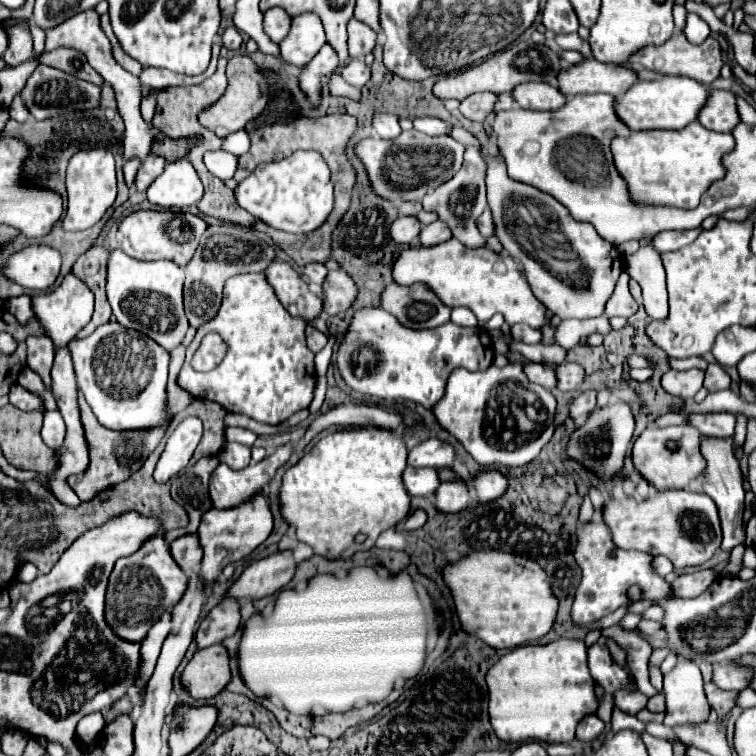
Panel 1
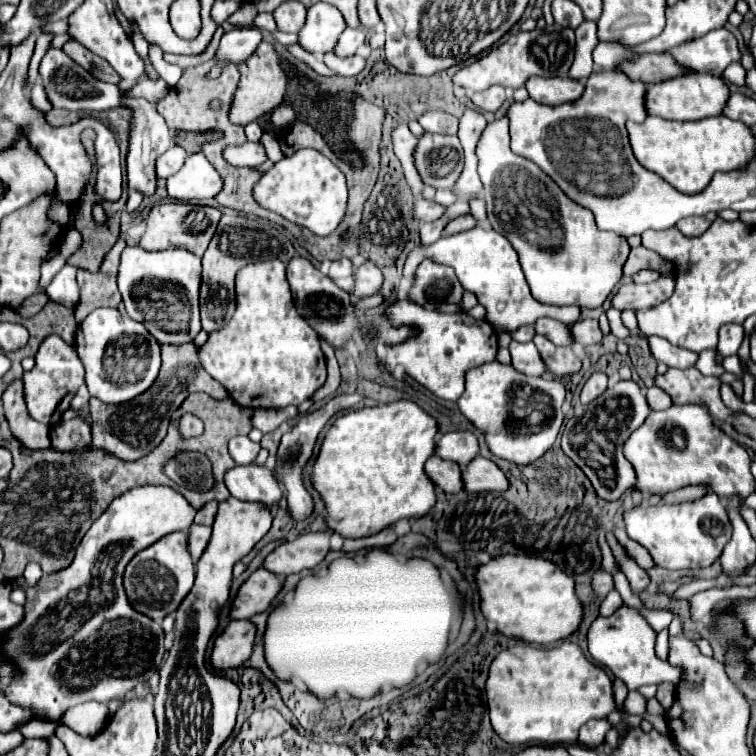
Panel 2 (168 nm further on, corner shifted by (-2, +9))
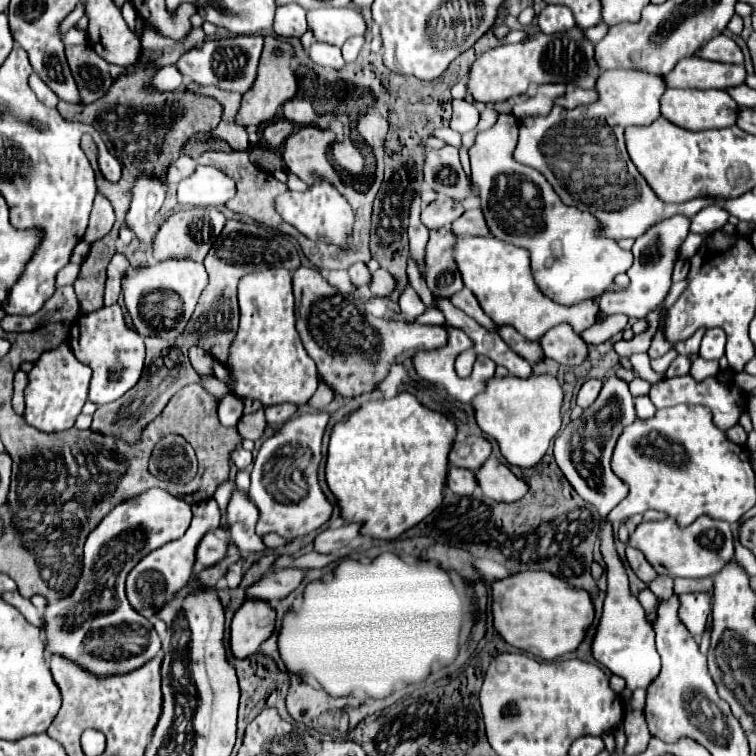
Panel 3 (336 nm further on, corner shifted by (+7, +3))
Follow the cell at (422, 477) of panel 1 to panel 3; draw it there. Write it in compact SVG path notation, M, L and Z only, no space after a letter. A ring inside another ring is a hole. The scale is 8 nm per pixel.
M451 467L447 473L447 487L455 493L455 495L471 495L475 491L475 475L469 469L459 469L459 467Z

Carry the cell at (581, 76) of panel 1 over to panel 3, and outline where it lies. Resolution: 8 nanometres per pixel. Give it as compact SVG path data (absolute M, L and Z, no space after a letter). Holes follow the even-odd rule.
M697 57L681 59L671 73L663 75L667 87L677 89L727 89L745 81L743 65L725 65Z

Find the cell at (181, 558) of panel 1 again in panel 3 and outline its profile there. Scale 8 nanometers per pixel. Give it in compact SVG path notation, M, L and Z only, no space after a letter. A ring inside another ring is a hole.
M209 531L209 533L205 533L205 537L197 545L197 553L195 553L197 562L195 560L193 566L194 575L210 567L204 565L215 565L225 555L227 543L229 543L229 539L221 531Z

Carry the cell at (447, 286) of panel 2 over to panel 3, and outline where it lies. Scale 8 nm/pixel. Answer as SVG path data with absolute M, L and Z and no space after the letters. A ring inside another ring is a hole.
M431 229L429 241L425 247L425 283L433 297L451 297L461 287L459 271L451 257L451 245L455 235L449 229Z

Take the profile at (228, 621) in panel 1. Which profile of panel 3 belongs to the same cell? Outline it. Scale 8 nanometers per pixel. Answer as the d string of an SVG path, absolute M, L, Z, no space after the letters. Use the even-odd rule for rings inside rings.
M281 569L263 575L255 583L251 583L245 591L245 599L263 599L269 603L277 603L287 597L303 579L303 571L299 569Z

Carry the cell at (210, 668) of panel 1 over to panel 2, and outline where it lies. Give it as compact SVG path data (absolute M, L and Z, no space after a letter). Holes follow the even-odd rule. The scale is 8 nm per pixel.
M248 619L230 621L220 637L214 641L210 663L216 669L240 667L254 651L256 625Z

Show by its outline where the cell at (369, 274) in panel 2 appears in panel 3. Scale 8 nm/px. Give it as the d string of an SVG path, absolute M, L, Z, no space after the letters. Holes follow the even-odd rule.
M377 269L373 275L371 275L371 281L369 281L369 289L371 293L375 295L389 295L395 287L395 279L383 271L383 269Z

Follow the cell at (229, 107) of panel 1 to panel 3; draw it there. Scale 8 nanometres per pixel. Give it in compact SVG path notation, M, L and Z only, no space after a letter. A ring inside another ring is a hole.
M267 35L263 53L259 59L259 67L257 67L257 79L251 85L251 89L243 93L241 107L235 115L237 125L247 127L247 125L261 125L261 123L271 121L277 109L283 105L283 101L289 101L295 95L295 91L297 91L297 81L295 81L293 71L289 69L289 53L283 51L283 43L279 41L279 37Z

